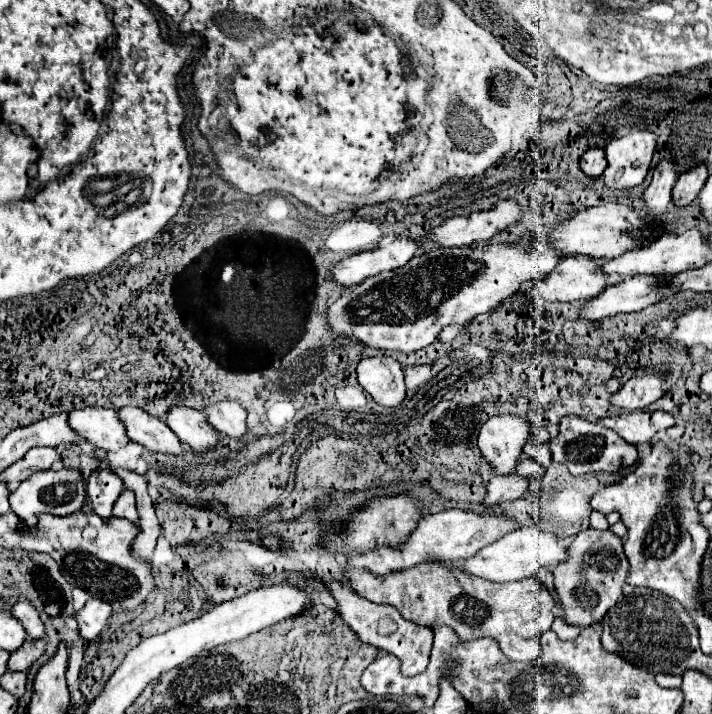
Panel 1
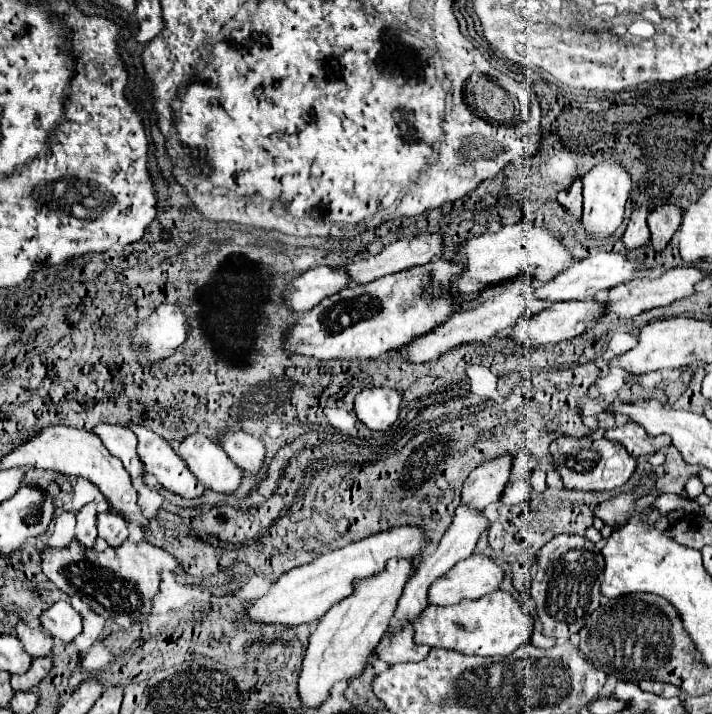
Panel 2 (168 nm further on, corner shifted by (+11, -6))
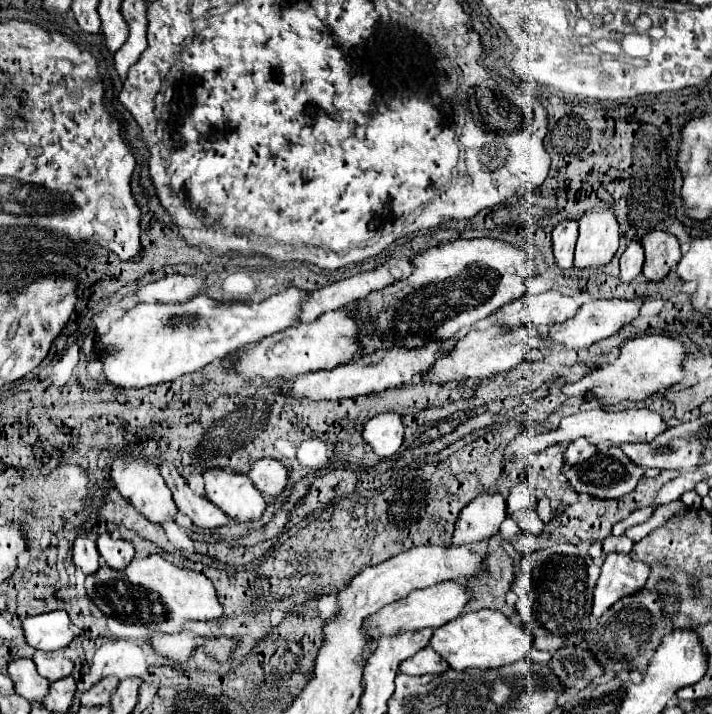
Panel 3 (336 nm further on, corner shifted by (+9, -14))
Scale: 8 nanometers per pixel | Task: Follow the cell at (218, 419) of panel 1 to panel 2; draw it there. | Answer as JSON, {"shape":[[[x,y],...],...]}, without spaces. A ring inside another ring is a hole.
{"shape":[[[243,430],[225,432],[219,440],[227,456],[245,472],[261,474],[265,468],[265,444],[261,438],[255,438]]]}

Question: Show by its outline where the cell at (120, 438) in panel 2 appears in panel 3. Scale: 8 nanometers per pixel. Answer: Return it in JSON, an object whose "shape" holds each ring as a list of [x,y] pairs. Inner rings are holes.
{"shape":[[[119,454],[115,458],[115,466],[111,468],[111,478],[115,482],[115,488],[121,492],[121,496],[133,504],[147,520],[151,522],[163,522],[173,520],[173,514],[177,512],[177,506],[171,498],[171,490],[167,488],[163,476],[159,474],[159,468],[149,458],[137,458],[133,460],[127,454]]]}

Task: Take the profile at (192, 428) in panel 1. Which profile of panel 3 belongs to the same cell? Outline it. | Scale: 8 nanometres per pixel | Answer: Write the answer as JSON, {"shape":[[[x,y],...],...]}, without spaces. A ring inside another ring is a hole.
{"shape":[[[213,468],[203,472],[205,496],[237,522],[257,520],[265,510],[265,498],[253,482],[231,468]]]}

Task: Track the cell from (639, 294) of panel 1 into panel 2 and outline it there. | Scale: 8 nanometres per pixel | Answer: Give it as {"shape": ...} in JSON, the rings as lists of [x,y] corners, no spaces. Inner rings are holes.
{"shape":[[[585,300],[585,302],[557,302],[555,306],[543,310],[543,312],[537,312],[521,322],[517,322],[517,332],[515,332],[515,326],[511,328],[511,332],[507,334],[509,340],[525,340],[529,342],[531,346],[545,346],[545,344],[555,344],[555,342],[561,342],[561,340],[569,340],[569,338],[575,338],[579,334],[585,332],[585,328],[593,322],[597,322],[601,318],[601,310],[603,306],[599,306],[597,300]]]}

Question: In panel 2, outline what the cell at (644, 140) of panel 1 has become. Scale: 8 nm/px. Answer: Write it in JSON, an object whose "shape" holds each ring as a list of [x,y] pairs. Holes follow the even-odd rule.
{"shape":[[[601,162],[583,178],[583,228],[589,240],[609,238],[623,222],[623,208],[631,192],[631,176],[621,164]]]}

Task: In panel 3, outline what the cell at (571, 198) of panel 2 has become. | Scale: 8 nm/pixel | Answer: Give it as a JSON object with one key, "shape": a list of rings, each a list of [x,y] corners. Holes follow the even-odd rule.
{"shape":[[[563,220],[553,228],[553,254],[561,268],[573,266],[573,250],[579,234],[577,220]]]}

